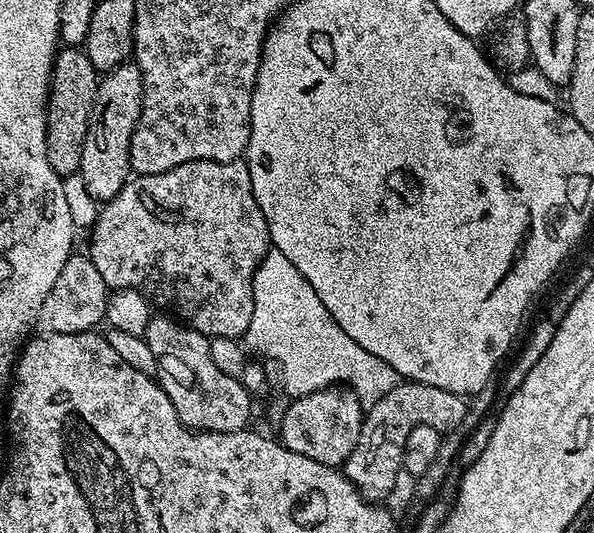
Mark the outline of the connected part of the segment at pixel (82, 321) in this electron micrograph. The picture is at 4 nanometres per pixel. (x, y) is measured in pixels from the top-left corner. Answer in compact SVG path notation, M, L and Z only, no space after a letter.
M73 251L66 258L66 263L62 271L58 274L58 279L54 287L50 290L50 295L46 295L45 302L42 303L42 311L38 311L38 319L35 328L40 333L53 333L54 335L70 335L71 333L87 333L97 328L96 324L103 322L107 315L107 301L110 290L106 279L102 279L98 267L94 267L91 256L87 252Z

